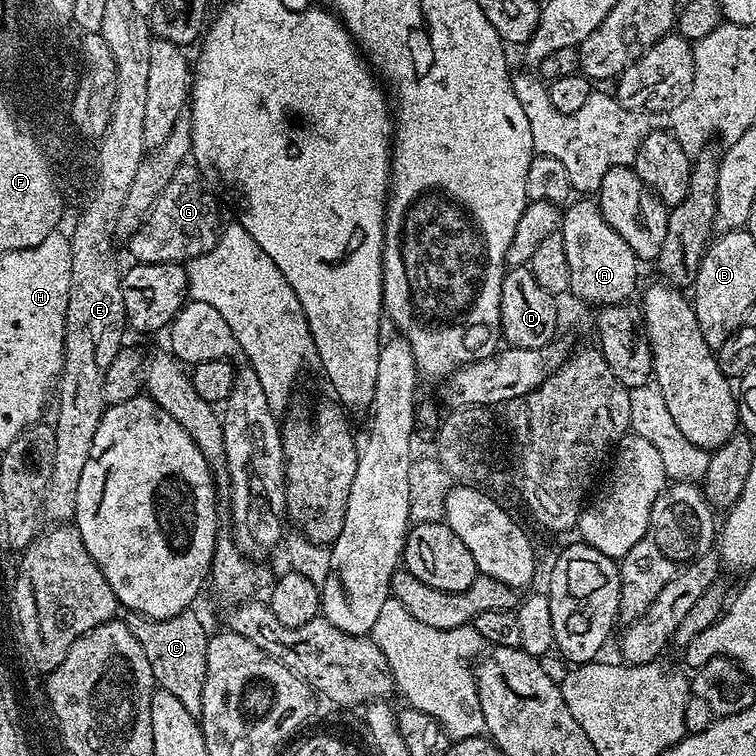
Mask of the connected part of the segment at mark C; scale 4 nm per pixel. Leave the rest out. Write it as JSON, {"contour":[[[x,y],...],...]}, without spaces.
{"contour":[[[192,610],[179,612],[170,618],[159,620],[143,616],[140,612],[128,612],[126,623],[130,634],[134,634],[134,638],[138,638],[142,650],[146,653],[146,662],[150,662],[150,670],[157,685],[170,694],[174,694],[174,698],[178,698],[178,702],[182,702],[182,706],[186,706],[186,710],[199,713],[202,706],[202,686],[206,686],[206,650],[210,632],[209,629],[204,629],[203,622],[194,613],[195,611]]]}

